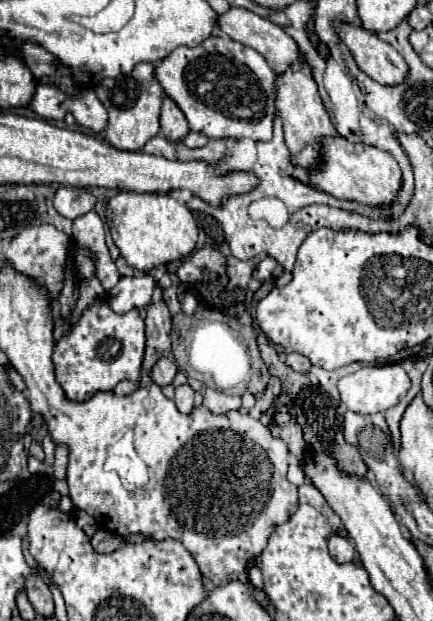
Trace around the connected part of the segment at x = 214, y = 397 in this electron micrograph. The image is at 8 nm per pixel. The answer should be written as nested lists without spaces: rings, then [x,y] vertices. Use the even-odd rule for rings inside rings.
[[[208,387],[204,391],[204,407],[208,407],[214,413],[226,413],[232,409],[240,409],[240,397],[238,395],[228,395],[218,389]]]

